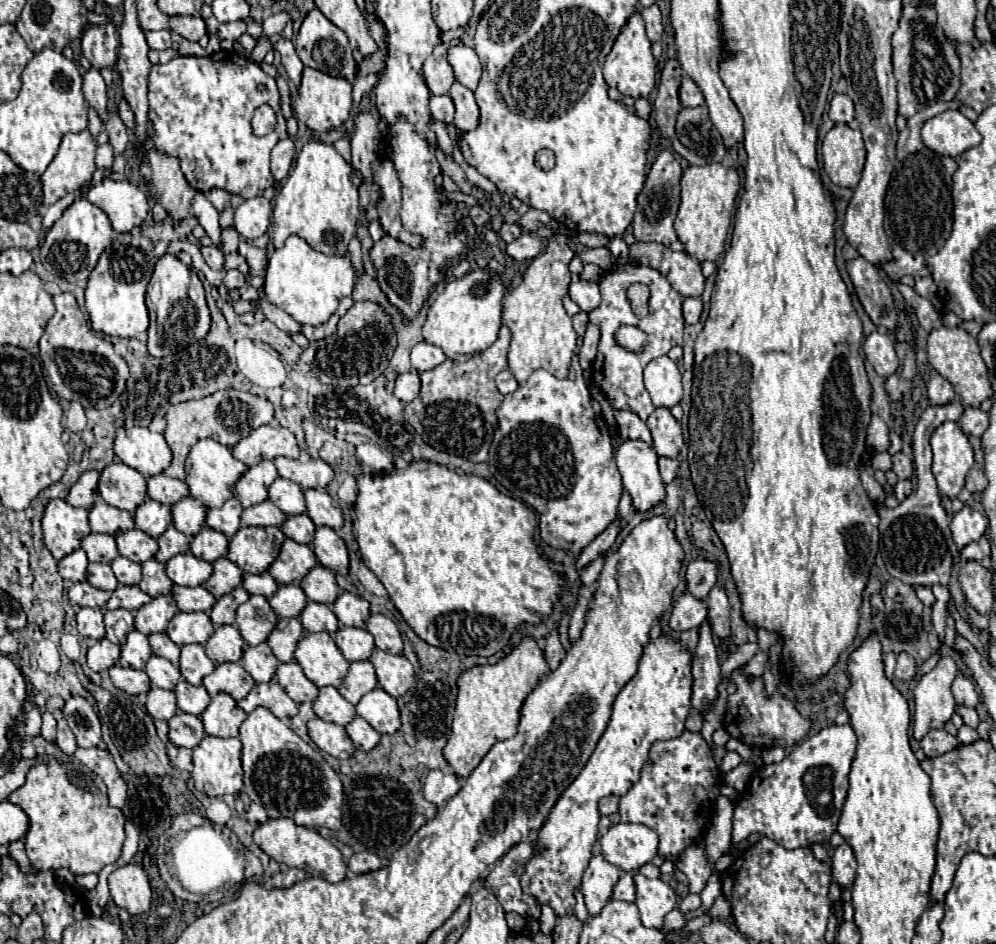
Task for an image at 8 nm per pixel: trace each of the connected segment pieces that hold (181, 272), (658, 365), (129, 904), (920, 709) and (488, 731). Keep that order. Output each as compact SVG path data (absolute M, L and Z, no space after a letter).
M163 254L155 264L155 272L147 286L147 308L151 316L147 348L149 354L157 358L175 354L177 350L201 340L211 324L201 280L173 254Z
M669 356L651 360L645 368L645 388L653 400L653 406L673 408L681 402L681 374L677 364Z
M125 864L109 874L111 898L129 914L143 914L151 904L151 888L145 870L137 864Z
M941 654L937 666L921 676L915 686L915 712L913 712L913 736L925 736L933 728L941 728L953 714L955 700L951 684L957 674L957 664L951 656Z
M525 636L507 656L495 664L481 664L461 672L457 678L457 706L453 712L453 726L447 746L443 748L445 760L453 766L459 778L471 774L481 758L499 740L507 740L517 732L519 708L525 696L537 686L537 682L549 672L543 650L535 638Z

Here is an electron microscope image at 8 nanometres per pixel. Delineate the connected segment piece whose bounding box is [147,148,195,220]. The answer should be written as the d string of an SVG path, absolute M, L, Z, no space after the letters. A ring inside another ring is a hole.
M151 148L147 152L147 158L153 170L151 186L159 196L159 204L175 220L187 218L191 214L191 200L195 196L195 190L181 174L177 158L173 158L171 154L161 154L161 150L157 148Z

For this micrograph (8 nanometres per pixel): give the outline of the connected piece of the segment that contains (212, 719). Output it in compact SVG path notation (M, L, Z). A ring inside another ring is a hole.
M219 692L217 696L213 696L209 706L201 714L205 732L211 736L221 736L221 738L237 736L239 726L245 718L247 718L247 714L225 692Z

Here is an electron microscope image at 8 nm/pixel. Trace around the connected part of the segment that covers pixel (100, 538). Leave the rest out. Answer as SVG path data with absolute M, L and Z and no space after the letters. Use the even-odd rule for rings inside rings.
M89 534L81 540L81 548L87 552L89 562L105 562L109 564L113 558L119 556L115 538L109 534Z

